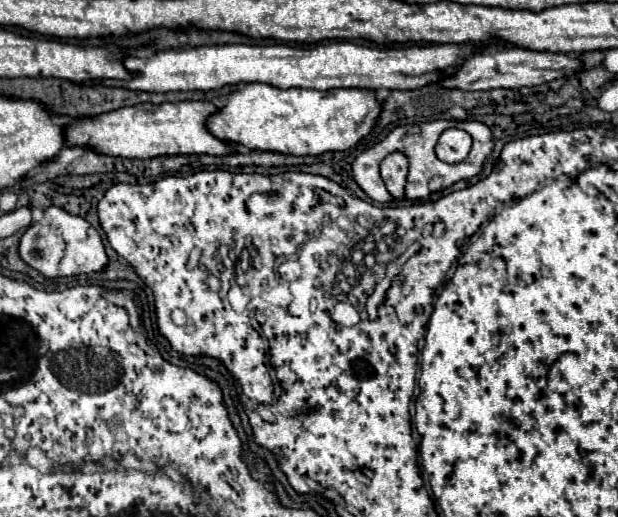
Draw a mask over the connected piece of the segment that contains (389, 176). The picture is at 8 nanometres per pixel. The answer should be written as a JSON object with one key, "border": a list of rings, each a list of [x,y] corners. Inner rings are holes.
{"border":[[[393,152],[381,162],[381,178],[393,200],[403,200],[405,192],[401,188],[401,152]]]}

